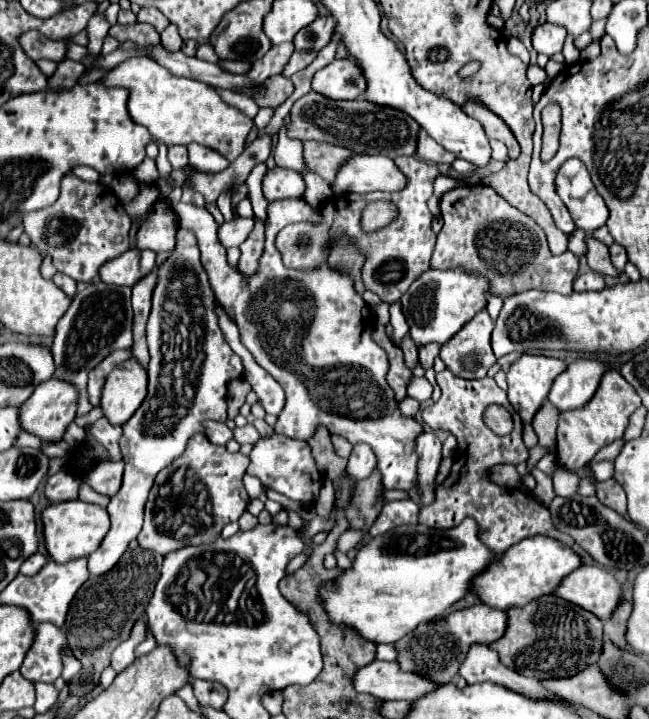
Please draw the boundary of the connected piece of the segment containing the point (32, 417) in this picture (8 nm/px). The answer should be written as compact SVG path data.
M48 379L44 383L40 383L40 387L36 387L36 391L30 395L30 399L20 407L20 421L22 421L22 429L28 433L34 433L38 437L42 437L44 441L60 441L66 427L74 421L76 417L76 409L78 409L78 391L76 387L72 387L72 383L64 383L62 379Z

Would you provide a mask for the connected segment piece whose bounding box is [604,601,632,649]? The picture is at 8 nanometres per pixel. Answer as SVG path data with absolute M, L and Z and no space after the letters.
M624 601L618 611L608 619L604 621L604 635L614 641L616 645L620 645L620 649L628 649L628 643L624 639L624 633L626 633L626 623L628 623L628 617L632 613L632 605L628 601Z

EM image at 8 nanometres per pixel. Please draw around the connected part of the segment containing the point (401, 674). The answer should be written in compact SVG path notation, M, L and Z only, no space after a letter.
M374 661L354 675L354 687L358 693L370 693L382 701L416 701L426 693L432 693L438 683L432 683L432 679L424 679L422 675L402 671L396 661Z

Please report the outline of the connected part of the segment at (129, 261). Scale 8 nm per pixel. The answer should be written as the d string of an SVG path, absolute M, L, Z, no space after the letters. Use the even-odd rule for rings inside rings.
M134 247L134 249L128 249L118 259L108 261L100 269L100 279L104 283L132 287L136 281L140 281L144 275L148 275L154 267L156 267L156 253L140 251Z

